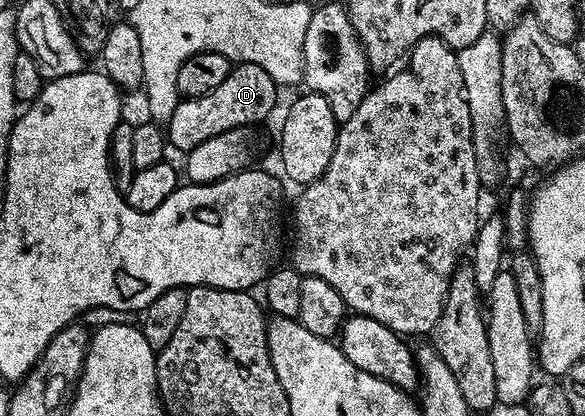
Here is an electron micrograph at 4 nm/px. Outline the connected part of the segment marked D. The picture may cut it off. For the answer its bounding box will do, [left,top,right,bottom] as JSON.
[167,63,279,151]

